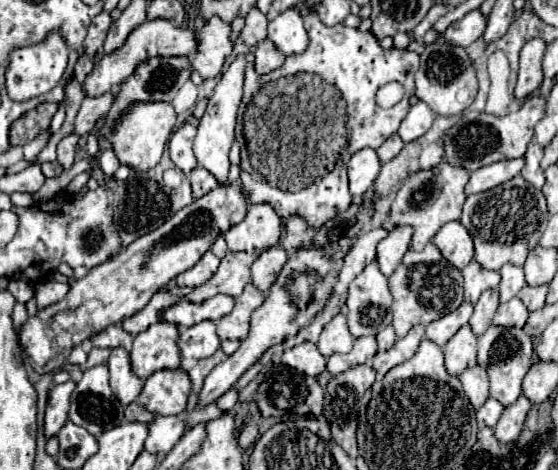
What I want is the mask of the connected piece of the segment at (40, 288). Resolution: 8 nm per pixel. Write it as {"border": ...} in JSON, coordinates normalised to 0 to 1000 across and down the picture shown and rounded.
{"border":[[[77,598],[63,606],[63,640],[66,657],[81,657],[102,640],[109,640],[124,619],[120,602],[99,602],[99,598]]]}

